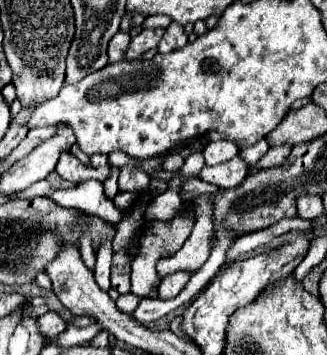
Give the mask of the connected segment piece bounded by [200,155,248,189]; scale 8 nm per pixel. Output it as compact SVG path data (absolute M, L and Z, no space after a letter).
M236 155L234 159L222 163L222 165L216 165L216 167L204 167L200 171L200 179L206 181L206 183L214 183L218 185L220 189L230 189L232 185L236 183L242 183L244 181L244 175L248 175L248 167L244 165L244 161Z

